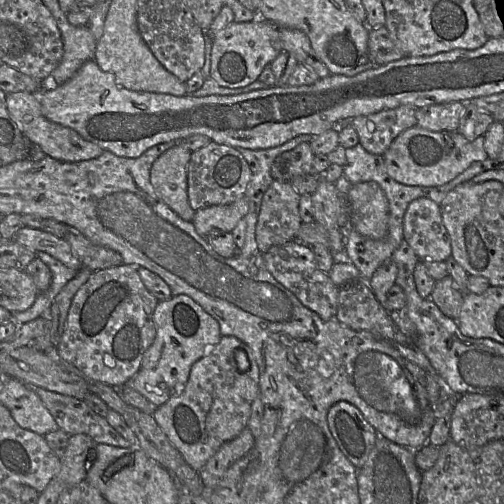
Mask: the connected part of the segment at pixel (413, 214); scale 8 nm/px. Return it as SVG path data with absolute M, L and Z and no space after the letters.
M422 197L409 204L404 216L404 240L419 261L446 262L451 244L438 203Z

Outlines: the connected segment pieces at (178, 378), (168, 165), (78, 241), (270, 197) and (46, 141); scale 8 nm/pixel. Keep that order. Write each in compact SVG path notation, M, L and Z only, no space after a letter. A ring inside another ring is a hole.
M184 294L159 301L153 313L153 320L156 327L155 338L145 351L140 369L130 380L130 384L158 407L180 394L193 364L206 355L211 347L217 345L222 335L217 320Z
M177 142L162 153L152 164L150 182L161 199L183 220L191 222L195 210L190 206L187 194L187 167L191 152L184 144Z
M66 225L64 239L70 244L74 255L83 268L96 271L123 263L121 255L110 248L93 244L77 228Z
M273 181L263 194L260 211L256 223L255 238L257 253L266 252L274 245L286 243L296 239L301 226L299 214L300 194L288 181Z
M13 92L6 95L6 105L12 119L17 123L23 135L32 143L39 145L46 155L60 161L77 162L96 158L104 151L97 144L84 139L74 129L52 122L42 113L38 93Z

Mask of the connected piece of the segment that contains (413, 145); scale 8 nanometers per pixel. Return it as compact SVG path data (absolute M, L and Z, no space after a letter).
M415 125L404 130L383 154L387 174L408 186L434 187L453 180L474 161L488 158L483 136L468 140L458 131L433 132Z

